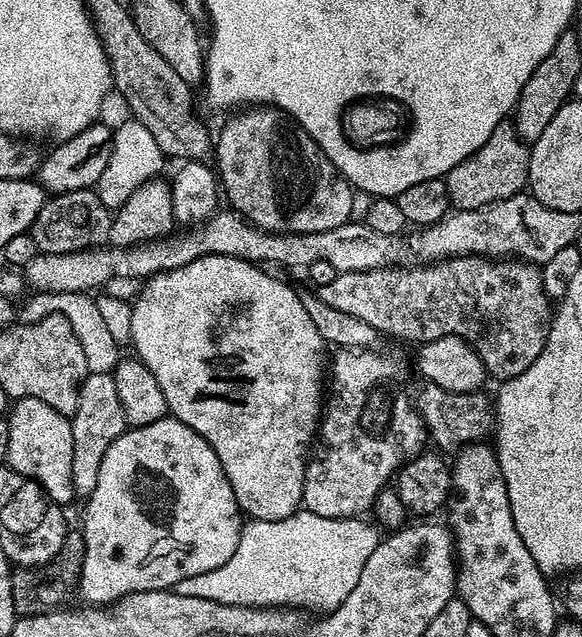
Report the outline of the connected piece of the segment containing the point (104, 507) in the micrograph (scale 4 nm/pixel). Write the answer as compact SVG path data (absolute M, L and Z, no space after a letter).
M166 417L159 421L151 421L151 425L142 427L129 427L115 441L111 441L111 449L103 456L103 465L99 465L99 481L95 489L87 497L89 503L85 507L85 556L83 557L83 569L79 584L79 595L89 605L108 605L116 599L122 599L131 593L143 593L144 591L167 591L176 588L179 581L187 581L187 577L199 577L199 573L211 573L211 569L219 569L231 553L235 553L235 545L239 545L241 528L243 526L243 512L237 506L235 493L231 493L231 481L227 481L227 473L223 473L223 465L219 465L219 457L215 457L215 449L203 441L195 429L183 425L183 421Z

